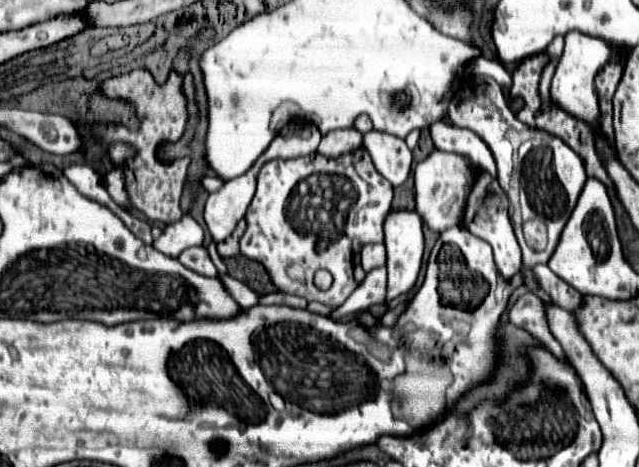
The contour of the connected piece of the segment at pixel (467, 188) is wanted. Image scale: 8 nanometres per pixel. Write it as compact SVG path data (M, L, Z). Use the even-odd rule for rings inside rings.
M434 150L426 160L418 162L414 168L416 212L436 232L444 232L452 226L458 226L464 218L466 202L474 188L476 176L478 176L478 168L470 162L470 158L466 158L462 154Z

